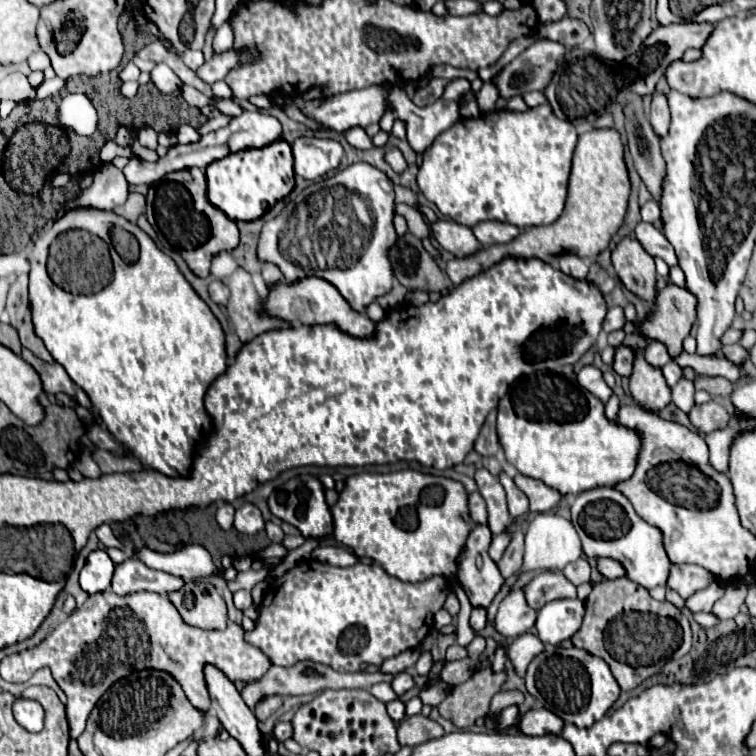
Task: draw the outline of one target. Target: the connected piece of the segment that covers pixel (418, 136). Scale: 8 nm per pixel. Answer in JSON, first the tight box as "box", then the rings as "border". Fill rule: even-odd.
{"box":[379,78,470,154],"border":[[[457,78],[457,80],[453,80],[453,82],[445,88],[445,94],[443,94],[435,104],[429,104],[429,106],[425,106],[425,108],[419,108],[419,106],[415,106],[415,104],[407,98],[407,94],[405,94],[405,90],[403,90],[401,86],[393,86],[391,92],[389,92],[389,104],[391,104],[391,108],[384,113],[379,121],[379,126],[381,130],[391,134],[395,120],[403,120],[403,122],[407,124],[407,142],[409,142],[409,146],[415,150],[415,154],[423,154],[423,152],[435,142],[435,136],[439,136],[443,130],[451,128],[451,126],[461,118],[461,114],[457,112],[459,96],[461,96],[463,92],[470,90],[470,81],[466,78]]]}

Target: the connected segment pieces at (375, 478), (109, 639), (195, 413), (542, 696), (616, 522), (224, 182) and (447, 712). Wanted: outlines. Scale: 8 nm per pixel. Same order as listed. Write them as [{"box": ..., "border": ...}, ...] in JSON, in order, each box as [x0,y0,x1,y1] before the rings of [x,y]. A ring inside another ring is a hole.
[{"box":[331,470,473,582],"border":[[[397,470],[397,472],[389,472],[389,474],[371,474],[371,472],[361,472],[361,474],[353,474],[347,478],[345,482],[345,492],[339,494],[337,504],[331,508],[333,514],[333,533],[331,537],[341,544],[345,544],[347,548],[351,548],[357,556],[367,556],[373,558],[375,562],[379,562],[383,566],[383,570],[389,576],[395,576],[397,580],[403,582],[423,582],[435,574],[445,576],[445,578],[453,578],[455,576],[455,560],[459,560],[459,552],[463,552],[463,544],[467,542],[467,536],[473,528],[471,516],[469,516],[469,508],[467,508],[467,490],[461,482],[453,480],[453,478],[445,478],[445,476],[433,476],[433,474],[425,474],[419,470]]]},{"box":[1,590,271,738],"border":[[[105,590],[89,596],[87,602],[63,620],[41,646],[3,658],[1,676],[7,682],[27,682],[35,670],[49,666],[55,682],[67,696],[69,734],[71,738],[77,738],[85,730],[85,722],[103,692],[107,692],[115,680],[135,672],[135,668],[155,668],[175,676],[189,702],[207,714],[211,698],[203,676],[205,664],[213,664],[229,680],[245,682],[257,682],[271,668],[267,656],[259,648],[247,644],[245,630],[233,622],[229,622],[223,632],[201,630],[185,624],[167,596],[155,592],[117,596]]]},{"box":[28,208,227,476],"border":[[[71,208],[61,218],[45,225],[40,235],[34,235],[32,241],[33,249],[28,258],[31,267],[28,294],[35,334],[43,340],[51,356],[65,368],[69,378],[91,398],[107,430],[117,442],[121,442],[145,466],[165,476],[187,476],[195,444],[211,428],[211,418],[203,406],[205,390],[227,368],[225,338],[219,320],[191,288],[191,284],[187,284],[177,264],[165,252],[161,252],[137,224],[113,211]],[[113,226],[123,226],[139,240],[141,260],[135,264],[123,262],[112,248],[109,231]],[[73,228],[91,232],[110,247],[114,266],[113,282],[95,296],[71,296],[55,286],[47,272],[49,246],[59,232]]]},{"box":[525,646,621,728],"border":[[[545,646],[545,650],[539,656],[535,656],[535,660],[529,664],[525,672],[525,682],[529,694],[543,708],[551,710],[563,722],[575,724],[579,728],[591,726],[593,722],[601,720],[621,694],[621,688],[613,678],[609,666],[605,664],[605,660],[599,656],[591,656],[589,652],[579,650],[575,646],[573,648]]]},{"box":[571,486,671,590],"border":[[[603,486],[581,492],[571,504],[571,522],[587,558],[611,558],[621,562],[627,578],[647,590],[667,584],[671,562],[663,548],[663,532],[653,524],[647,524],[617,488]]]},{"box":[207,140,293,220],"border":[[[275,140],[263,148],[249,148],[233,152],[223,160],[215,160],[207,166],[207,196],[213,206],[225,212],[231,220],[257,220],[269,206],[285,198],[293,186],[293,156],[291,146],[285,140]]]},{"box":[439,666,505,728],"border":[[[491,666],[473,670],[467,682],[451,688],[447,698],[439,704],[439,714],[451,720],[457,728],[473,726],[487,714],[491,698],[501,692],[505,680],[505,670],[491,672]]]}]

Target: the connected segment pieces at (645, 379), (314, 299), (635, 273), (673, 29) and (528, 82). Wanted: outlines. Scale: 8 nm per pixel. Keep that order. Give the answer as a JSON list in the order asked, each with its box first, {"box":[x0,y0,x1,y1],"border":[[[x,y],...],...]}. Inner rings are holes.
[{"box":[629,348,671,412],"border":[[[633,348],[633,352],[635,352],[635,364],[633,374],[629,378],[629,390],[639,406],[651,412],[661,410],[671,402],[671,390],[663,380],[663,372],[661,368],[645,360],[643,348]]]},{"box":[265,278,375,338],"border":[[[303,278],[299,282],[291,286],[287,284],[277,284],[271,294],[269,294],[269,302],[265,304],[267,312],[271,316],[279,316],[287,322],[301,322],[301,324],[307,324],[307,326],[315,326],[315,324],[335,324],[341,332],[347,332],[349,336],[355,336],[355,338],[371,338],[375,336],[375,322],[369,320],[367,314],[363,312],[355,312],[347,302],[345,298],[337,292],[337,288],[321,278]]]},{"box":[611,238,655,304],"border":[[[623,238],[613,250],[611,262],[627,290],[637,298],[647,300],[647,304],[655,304],[655,262],[635,238]]]},{"box":[643,22,711,76],"border":[[[687,22],[687,24],[657,26],[643,42],[643,46],[657,46],[657,44],[665,46],[665,56],[655,74],[663,76],[663,72],[667,70],[667,64],[681,60],[685,50],[701,48],[705,44],[705,40],[709,38],[709,34],[711,34],[711,24]]]},{"box":[491,38,565,100],"border":[[[537,38],[533,44],[521,52],[513,62],[503,66],[491,80],[499,90],[499,96],[509,100],[513,96],[521,96],[529,90],[543,90],[551,80],[565,46]]]}]

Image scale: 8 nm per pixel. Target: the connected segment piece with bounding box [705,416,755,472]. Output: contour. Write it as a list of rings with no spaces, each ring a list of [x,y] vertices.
[[[731,416],[729,426],[725,430],[715,430],[705,434],[705,442],[709,446],[709,462],[713,464],[713,468],[717,468],[719,472],[727,472],[727,460],[729,460],[729,446],[733,442],[733,438],[743,432],[743,430],[751,430],[755,426],[753,420],[739,420],[735,416]]]

